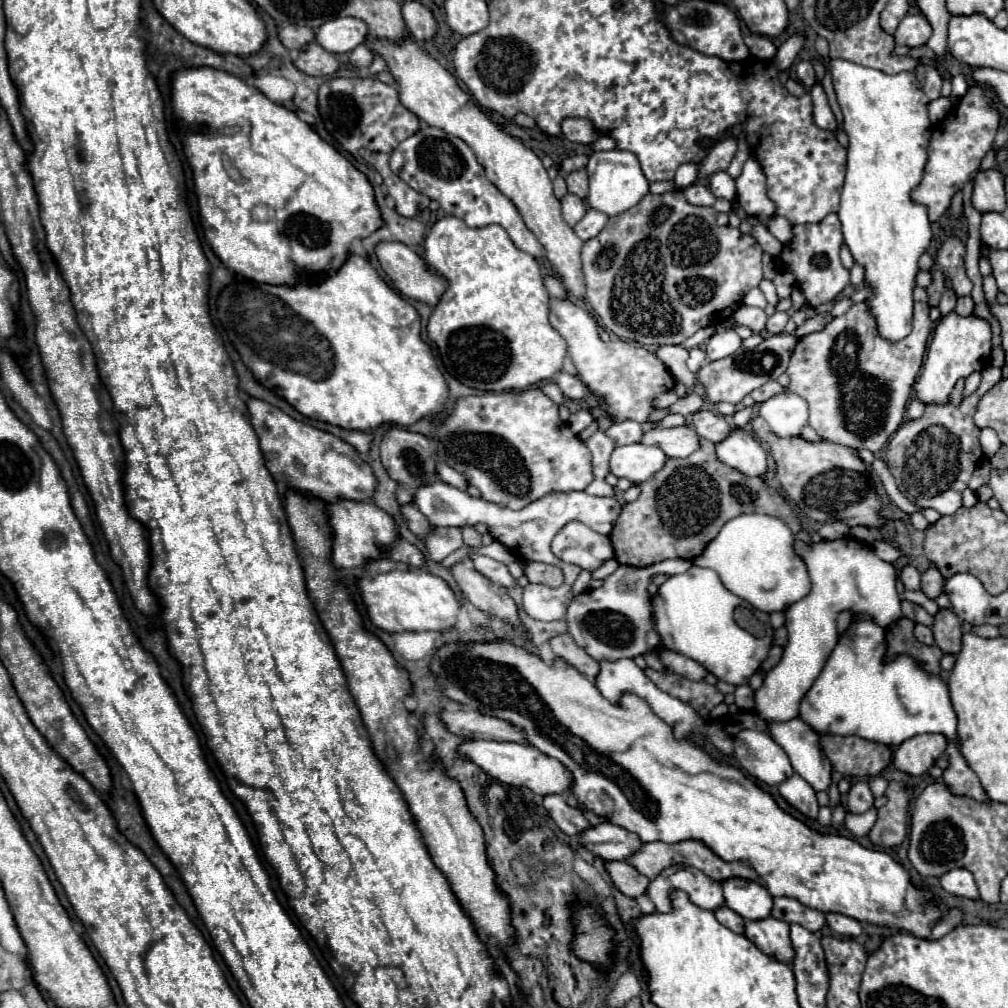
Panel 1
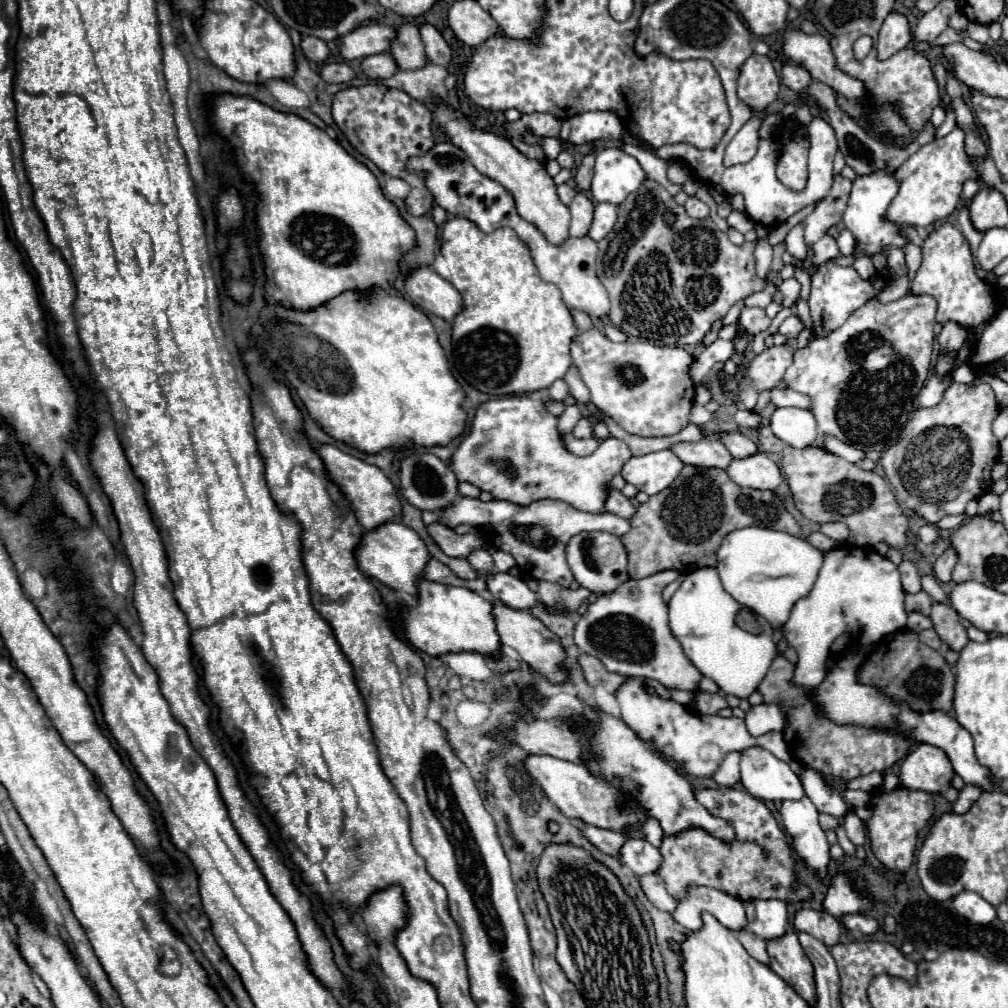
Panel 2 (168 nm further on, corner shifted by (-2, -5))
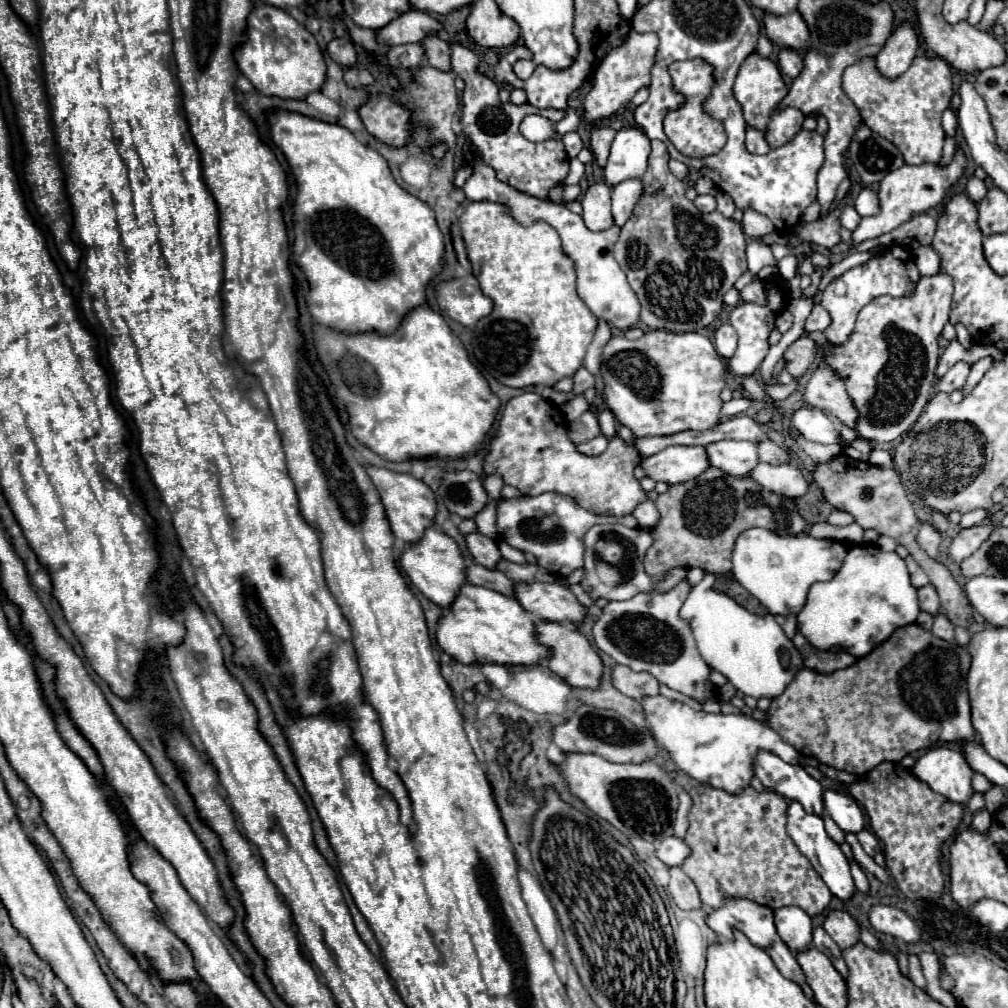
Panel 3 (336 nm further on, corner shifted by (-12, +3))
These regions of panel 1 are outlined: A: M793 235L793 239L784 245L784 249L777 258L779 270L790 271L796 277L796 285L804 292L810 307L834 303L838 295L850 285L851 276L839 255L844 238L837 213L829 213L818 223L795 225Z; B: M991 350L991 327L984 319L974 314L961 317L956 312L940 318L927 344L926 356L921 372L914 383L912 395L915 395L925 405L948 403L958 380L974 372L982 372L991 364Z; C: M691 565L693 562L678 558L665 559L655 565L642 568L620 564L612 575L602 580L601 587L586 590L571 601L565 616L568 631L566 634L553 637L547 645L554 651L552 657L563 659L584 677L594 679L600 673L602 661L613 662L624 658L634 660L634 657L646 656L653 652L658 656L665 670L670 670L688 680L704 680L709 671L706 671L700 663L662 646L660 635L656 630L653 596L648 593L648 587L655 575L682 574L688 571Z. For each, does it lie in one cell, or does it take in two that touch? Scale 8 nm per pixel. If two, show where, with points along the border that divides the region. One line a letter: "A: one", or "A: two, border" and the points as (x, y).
A: one
B: one
C: two, border (568, 632), (580, 646), (599, 662)

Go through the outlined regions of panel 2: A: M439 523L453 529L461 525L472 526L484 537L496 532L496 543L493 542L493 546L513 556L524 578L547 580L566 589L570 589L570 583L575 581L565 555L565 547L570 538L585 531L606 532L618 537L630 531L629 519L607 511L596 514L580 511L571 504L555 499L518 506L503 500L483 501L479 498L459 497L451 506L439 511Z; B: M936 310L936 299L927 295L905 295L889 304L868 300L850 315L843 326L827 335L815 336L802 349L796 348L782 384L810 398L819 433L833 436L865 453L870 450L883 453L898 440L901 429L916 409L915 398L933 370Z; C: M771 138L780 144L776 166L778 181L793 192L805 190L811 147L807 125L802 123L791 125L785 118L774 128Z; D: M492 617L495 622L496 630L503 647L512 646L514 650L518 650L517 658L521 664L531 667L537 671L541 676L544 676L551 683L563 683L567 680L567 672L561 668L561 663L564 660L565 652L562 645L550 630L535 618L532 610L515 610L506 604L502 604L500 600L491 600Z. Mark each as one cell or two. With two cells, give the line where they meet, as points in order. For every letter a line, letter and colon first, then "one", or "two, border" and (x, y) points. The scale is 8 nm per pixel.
A: one
B: one
C: one
D: one

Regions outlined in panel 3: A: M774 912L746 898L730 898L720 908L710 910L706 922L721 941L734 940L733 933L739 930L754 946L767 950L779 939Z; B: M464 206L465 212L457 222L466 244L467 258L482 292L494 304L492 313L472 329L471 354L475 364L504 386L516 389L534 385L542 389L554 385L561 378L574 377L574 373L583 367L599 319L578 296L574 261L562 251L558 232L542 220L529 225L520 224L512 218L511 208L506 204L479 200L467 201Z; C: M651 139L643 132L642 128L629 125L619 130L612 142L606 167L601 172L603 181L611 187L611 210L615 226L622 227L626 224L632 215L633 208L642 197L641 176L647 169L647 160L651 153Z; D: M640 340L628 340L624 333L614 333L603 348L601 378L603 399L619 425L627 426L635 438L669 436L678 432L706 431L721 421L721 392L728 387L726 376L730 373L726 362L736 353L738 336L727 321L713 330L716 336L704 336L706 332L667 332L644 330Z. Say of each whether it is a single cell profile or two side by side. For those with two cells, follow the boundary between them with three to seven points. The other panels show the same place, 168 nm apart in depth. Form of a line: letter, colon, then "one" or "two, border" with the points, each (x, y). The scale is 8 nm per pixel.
A: one
B: one
C: two, border (640, 178), (624, 179), (611, 187)
D: two, border (711, 337), (715, 351), (725, 362)

